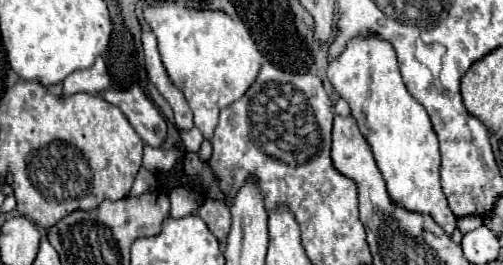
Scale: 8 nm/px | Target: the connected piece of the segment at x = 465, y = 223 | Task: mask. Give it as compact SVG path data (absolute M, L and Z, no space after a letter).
M472 215L472 217L460 217L457 219L457 228L462 231L462 235L466 235L468 231L474 231L476 227L480 227L483 224L482 217L476 217L476 215Z

